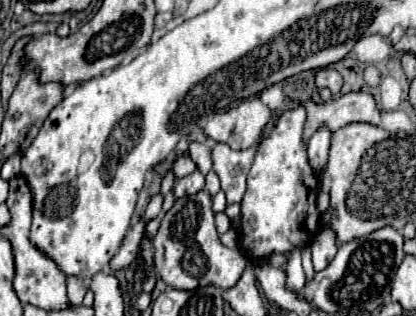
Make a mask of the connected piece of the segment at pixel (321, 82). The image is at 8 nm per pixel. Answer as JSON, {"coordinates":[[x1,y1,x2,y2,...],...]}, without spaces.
{"coordinates":[[325,67,325,69,319,69,319,71,315,73,315,85,317,85,319,89,329,87,333,95,337,95,337,93,339,93,341,83,343,83,343,79,341,79,341,75,339,75,335,69]]}

